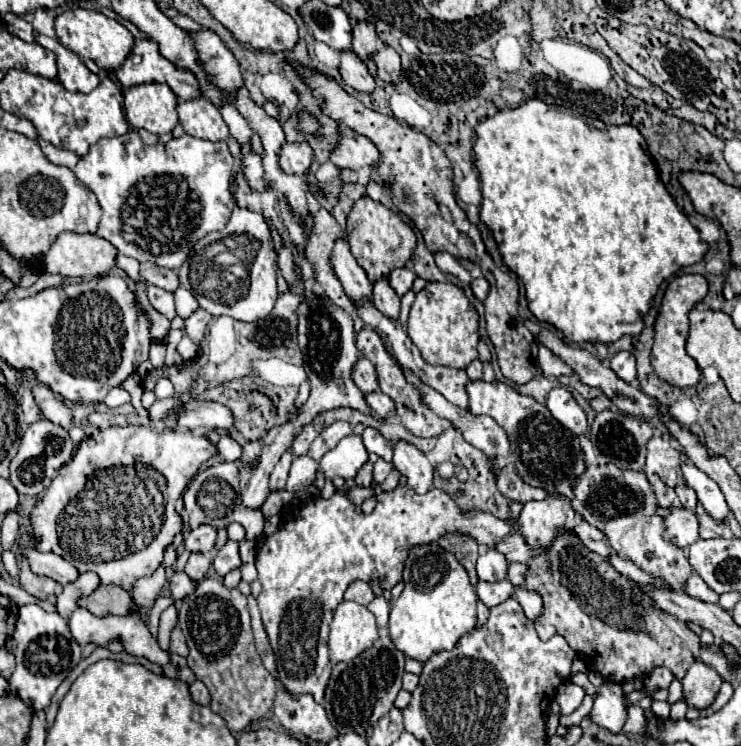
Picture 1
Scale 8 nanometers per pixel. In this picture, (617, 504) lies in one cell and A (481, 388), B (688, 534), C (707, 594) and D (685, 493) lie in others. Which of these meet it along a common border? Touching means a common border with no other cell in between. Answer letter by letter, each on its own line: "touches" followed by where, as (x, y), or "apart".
A: touches (575, 481)
B: touches (671, 538)
C: touches (686, 581)
D: apart

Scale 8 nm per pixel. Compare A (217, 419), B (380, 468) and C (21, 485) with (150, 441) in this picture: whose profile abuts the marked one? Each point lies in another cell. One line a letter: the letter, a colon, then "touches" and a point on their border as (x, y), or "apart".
A: touches (183, 429)
B: apart
C: touches (59, 469)

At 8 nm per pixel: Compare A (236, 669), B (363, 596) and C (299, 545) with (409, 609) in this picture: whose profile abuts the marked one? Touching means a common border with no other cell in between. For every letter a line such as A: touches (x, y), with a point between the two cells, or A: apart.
A: apart
B: apart
C: touches (407, 555)

